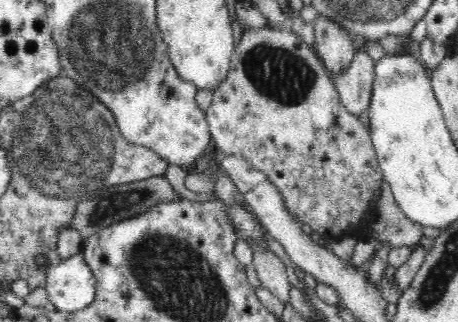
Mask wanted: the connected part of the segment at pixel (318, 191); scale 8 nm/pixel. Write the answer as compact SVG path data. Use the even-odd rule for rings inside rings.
M287 29L246 31L233 50L230 66L231 68L226 71L224 80L216 85L212 104L205 111L216 148L222 154L238 155L248 161L256 170L262 171L268 182L273 184L277 192L280 193L283 206L293 214L292 216L297 216L300 224L308 224L312 233L327 237L340 237L343 232L352 234L358 228L358 224L362 226L365 221L365 212L370 210L367 198L374 188L379 186L382 169L379 167L370 132L366 129L362 119L343 104L339 91L335 88L333 76L323 66L318 53L314 52L300 36Z

